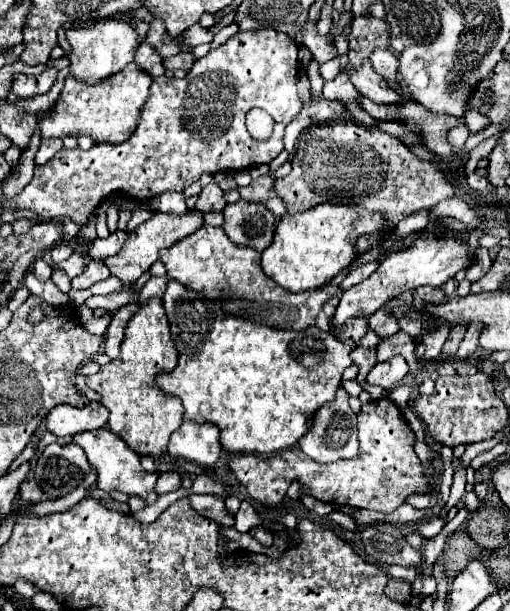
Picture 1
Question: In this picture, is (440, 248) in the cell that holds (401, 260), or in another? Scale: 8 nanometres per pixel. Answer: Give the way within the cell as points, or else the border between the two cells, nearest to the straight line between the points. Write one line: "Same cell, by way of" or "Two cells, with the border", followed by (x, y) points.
Same cell, by way of (421, 254)

